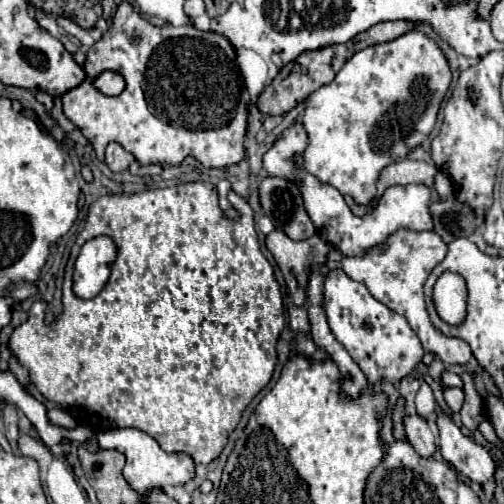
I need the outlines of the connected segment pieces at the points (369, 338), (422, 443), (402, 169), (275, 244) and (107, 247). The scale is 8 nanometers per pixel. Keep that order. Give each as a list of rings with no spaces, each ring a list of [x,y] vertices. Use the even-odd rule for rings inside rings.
[[[333,269],[325,277],[325,311],[335,339],[357,361],[371,385],[391,381],[397,385],[423,357],[423,347],[407,319],[377,301],[363,283],[353,281],[343,269]]]
[[[407,415],[403,425],[413,449],[417,449],[417,453],[423,457],[431,457],[435,453],[435,435],[431,433],[429,423],[421,415]]]
[[[399,161],[389,165],[389,169],[385,169],[379,177],[377,183],[377,197],[385,193],[387,187],[393,185],[409,185],[409,183],[425,183],[425,185],[433,185],[433,173],[437,171],[435,165],[431,163],[421,163],[421,161]]]
[[[271,231],[265,243],[267,249],[273,253],[281,273],[287,279],[287,287],[293,303],[301,307],[305,303],[307,267],[319,265],[325,259],[329,251],[329,243],[325,243],[319,235],[305,241],[293,241],[285,237],[285,233],[281,231]]]
[[[95,237],[81,247],[73,273],[77,297],[91,299],[105,287],[111,263],[115,261],[115,253],[117,249],[109,237]]]

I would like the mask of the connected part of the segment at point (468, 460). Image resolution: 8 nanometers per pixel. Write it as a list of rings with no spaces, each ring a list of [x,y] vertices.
[[[437,409],[435,413],[435,423],[439,429],[439,449],[443,453],[443,459],[461,475],[483,485],[495,473],[495,463],[489,451],[463,435],[447,413],[443,413],[441,409]]]

